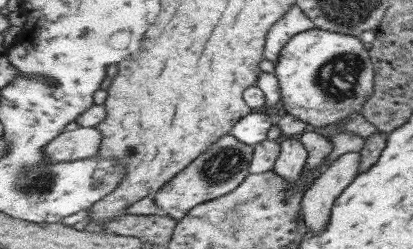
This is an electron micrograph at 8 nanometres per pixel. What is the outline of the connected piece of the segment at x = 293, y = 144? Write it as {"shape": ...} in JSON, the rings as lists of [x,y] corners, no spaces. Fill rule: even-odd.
{"shape":[[[299,137],[281,139],[281,152],[274,170],[287,181],[287,192],[291,193],[292,186],[299,182],[299,174],[305,168],[308,158],[309,151]]]}

